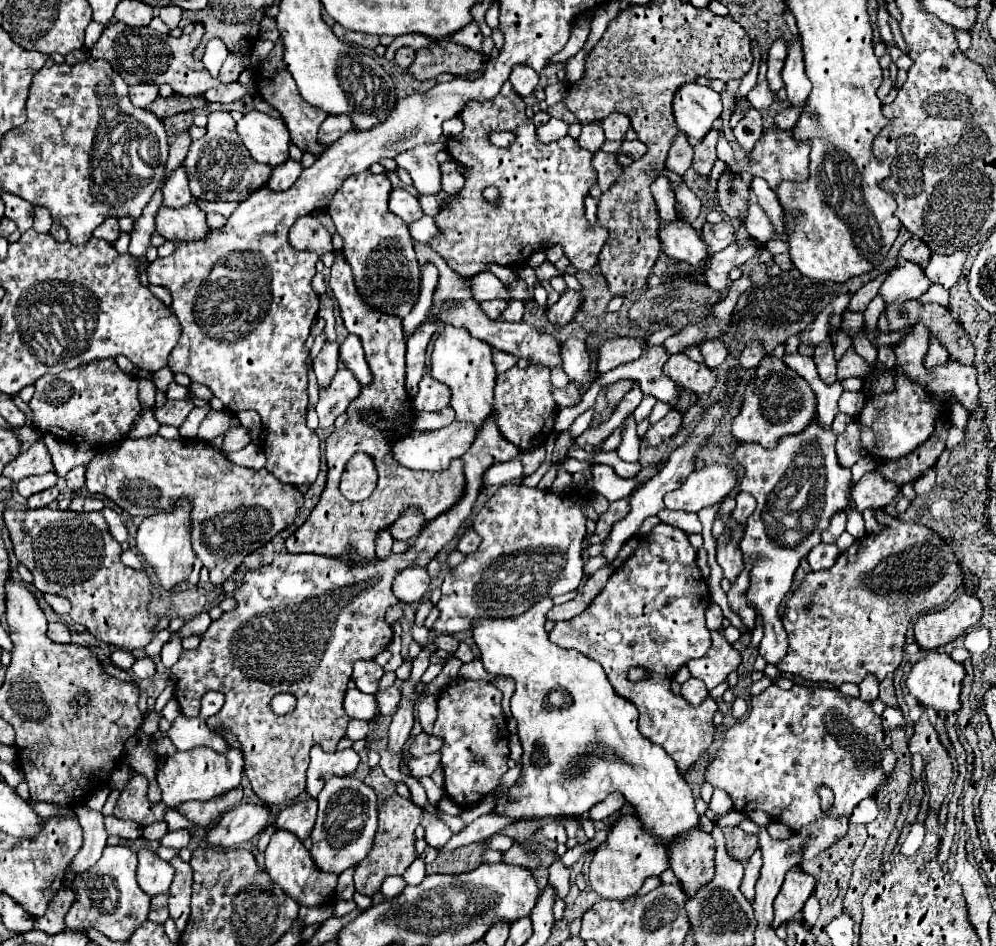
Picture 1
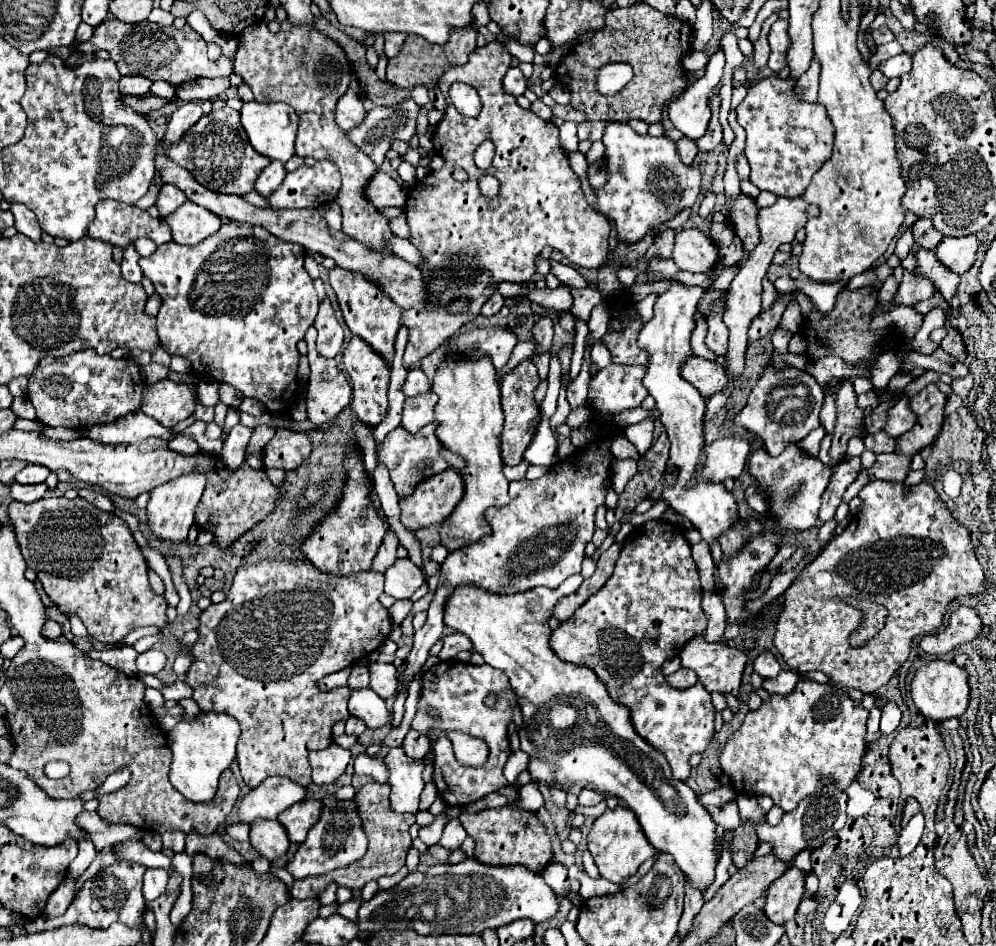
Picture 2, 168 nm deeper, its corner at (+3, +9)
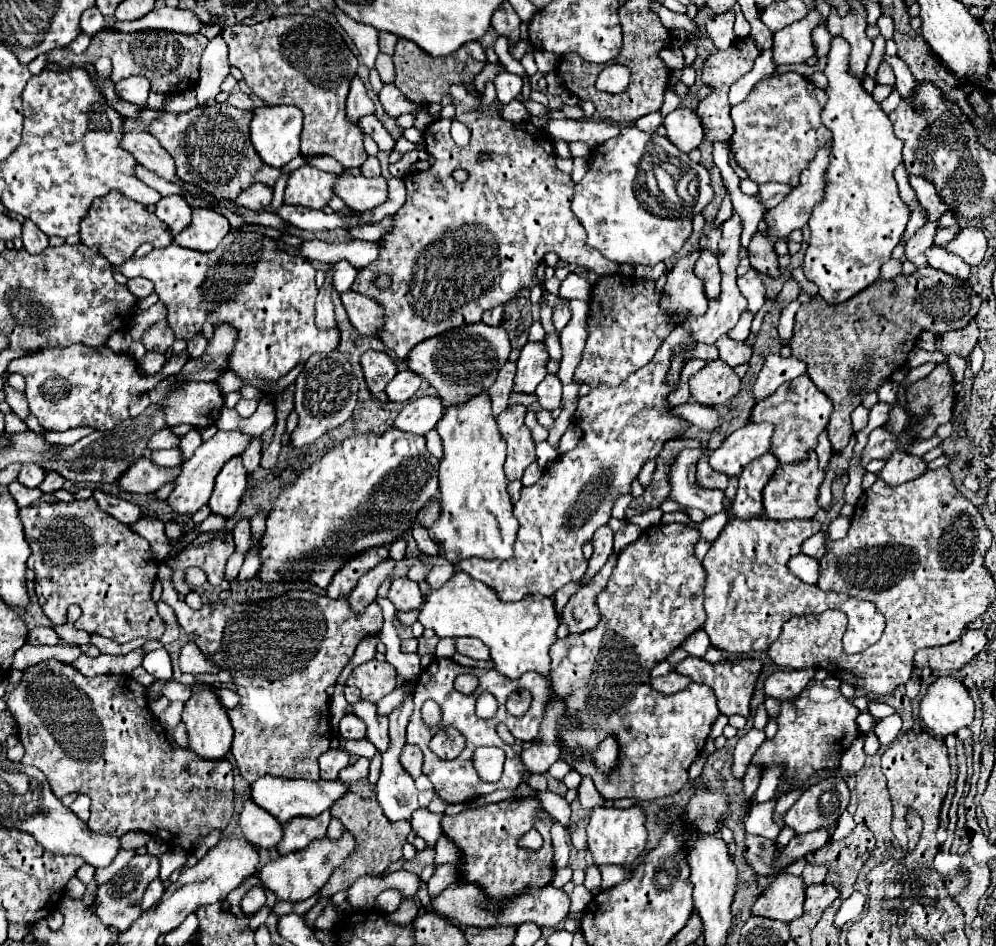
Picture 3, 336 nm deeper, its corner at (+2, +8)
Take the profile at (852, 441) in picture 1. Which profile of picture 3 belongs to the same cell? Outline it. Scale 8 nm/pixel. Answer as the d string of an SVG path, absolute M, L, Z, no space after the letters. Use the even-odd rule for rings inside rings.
M930 266L918 268L918 272L914 272L912 276L896 276L888 282L874 282L856 296L852 296L848 302L836 306L828 306L828 302L824 302L824 298L818 296L802 304L800 310L796 312L794 336L788 346L792 348L792 356L808 364L808 376L814 382L834 386L834 388L820 388L834 402L834 412L828 424L828 438L832 442L832 450L842 452L846 448L854 432L850 426L852 410L862 402L862 398L868 392L880 388L886 376L890 376L894 370L906 364L908 352L916 346L916 338L922 330L930 330L934 334L946 334L950 330L964 328L978 314L978 308L980 308L980 296L972 294L968 282L944 274L940 270L934 270Z

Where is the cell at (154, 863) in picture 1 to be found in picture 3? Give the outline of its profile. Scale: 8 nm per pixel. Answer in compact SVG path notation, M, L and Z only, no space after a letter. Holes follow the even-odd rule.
M156 878L156 880L148 886L148 890L144 892L144 898L142 898L142 910L152 908L152 906L162 898L162 894L164 894L164 884L162 884L160 878Z

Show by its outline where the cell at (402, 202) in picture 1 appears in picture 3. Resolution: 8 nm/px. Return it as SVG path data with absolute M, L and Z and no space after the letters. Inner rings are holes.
M340 174L336 182L336 196L340 196L352 210L366 212L388 200L388 184L382 176L364 178L360 174Z

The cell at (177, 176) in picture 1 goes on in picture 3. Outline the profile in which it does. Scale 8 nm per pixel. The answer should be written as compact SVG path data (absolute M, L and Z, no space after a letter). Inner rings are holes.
M180 194L160 198L160 202L156 204L156 216L164 224L168 224L168 228L172 230L172 234L178 234L180 230L184 230L188 226L190 212L192 212L190 204Z

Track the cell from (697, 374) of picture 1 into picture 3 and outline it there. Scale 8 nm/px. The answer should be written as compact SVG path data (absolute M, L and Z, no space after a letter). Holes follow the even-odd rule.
M720 360L708 362L702 370L690 376L688 384L692 398L704 406L722 404L740 390L740 378Z

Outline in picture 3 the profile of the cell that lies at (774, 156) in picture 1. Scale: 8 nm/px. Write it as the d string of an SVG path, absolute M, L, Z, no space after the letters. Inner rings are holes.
M786 72L780 76L766 78L754 86L750 96L732 108L732 120L734 120L734 134L730 144L736 150L736 160L738 164L748 172L750 180L756 184L766 184L766 182L782 182L796 186L802 170L814 160L816 150L820 146L828 146L832 142L830 130L822 124L820 112L826 104L826 92L818 90L812 86L812 82L796 72Z

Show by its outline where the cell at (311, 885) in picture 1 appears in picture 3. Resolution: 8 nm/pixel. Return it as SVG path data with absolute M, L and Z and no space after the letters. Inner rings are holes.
M250 800L244 802L244 810L240 814L240 828L244 838L258 850L272 850L282 838L280 822L276 822L272 814L268 814Z

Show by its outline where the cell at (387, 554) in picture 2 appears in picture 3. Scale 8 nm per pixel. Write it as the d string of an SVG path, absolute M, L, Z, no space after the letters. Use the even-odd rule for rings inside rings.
M386 558L384 562L380 562L380 566L368 570L368 574L364 574L364 578L360 578L358 586L350 594L350 606L354 612L362 612L364 606L368 606L376 598L380 584L386 578L394 576L394 566L396 566L396 562L392 558Z

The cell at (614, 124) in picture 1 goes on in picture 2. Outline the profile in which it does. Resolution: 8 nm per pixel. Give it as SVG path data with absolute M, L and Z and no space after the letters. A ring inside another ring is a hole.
M607 123L603 145L609 177L601 189L591 187L591 191L597 197L595 211L615 223L619 241L637 243L649 235L649 231L653 237L659 237L663 223L697 203L701 193L701 173L679 159L677 143L673 139L665 135L639 135L627 123Z

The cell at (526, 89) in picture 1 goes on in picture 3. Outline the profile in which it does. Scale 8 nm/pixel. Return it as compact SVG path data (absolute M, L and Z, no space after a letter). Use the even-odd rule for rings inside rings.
M502 72L496 76L494 80L496 84L496 96L502 104L512 102L514 98L520 96L522 92L522 78L518 74L510 74L510 72Z

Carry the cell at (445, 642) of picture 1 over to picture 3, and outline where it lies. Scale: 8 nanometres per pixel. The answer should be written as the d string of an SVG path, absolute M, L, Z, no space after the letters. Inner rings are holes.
M454 638L454 644L456 644L456 650L460 654L466 654L470 658L476 658L476 660L488 660L490 658L486 644L480 642L478 638Z

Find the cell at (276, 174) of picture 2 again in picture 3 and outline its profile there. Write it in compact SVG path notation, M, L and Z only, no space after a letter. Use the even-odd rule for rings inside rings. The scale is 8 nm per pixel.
M256 182L248 190L244 190L234 202L236 202L236 206L244 206L248 210L260 212L260 210L264 210L272 202L272 188Z

